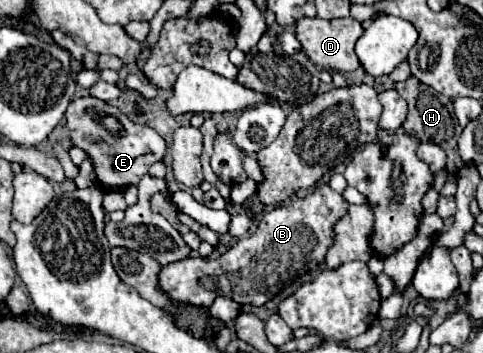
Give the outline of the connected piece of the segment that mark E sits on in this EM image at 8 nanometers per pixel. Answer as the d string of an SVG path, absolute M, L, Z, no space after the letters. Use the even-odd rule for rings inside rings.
M90 95L72 101L70 107L68 107L68 111L66 111L66 119L68 119L72 143L74 143L76 147L80 147L80 149L92 159L94 173L96 173L100 185L104 185L104 187L114 189L114 187L136 185L136 183L142 179L142 175L146 175L148 167L154 165L156 161L162 161L162 157L164 157L166 143L164 143L164 139L162 139L154 129L130 121L130 119L128 119L124 113L120 113L116 107L110 107L110 105L102 103L100 99L90 97ZM88 109L102 111L102 115L114 115L114 117L122 123L124 135L122 135L122 137L114 137L114 135L108 135L108 133L106 133L106 135L102 137L102 125L88 113Z

